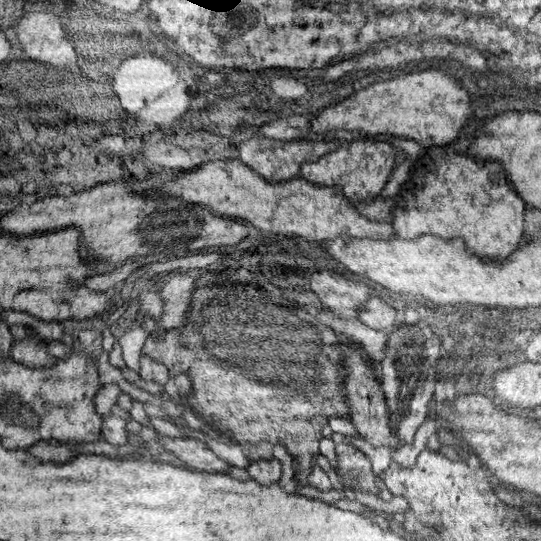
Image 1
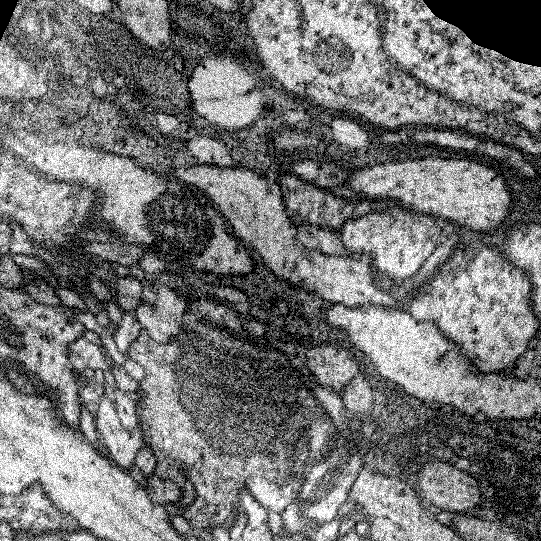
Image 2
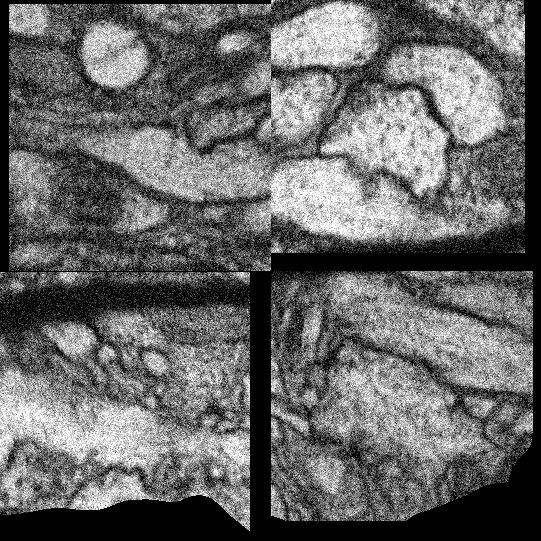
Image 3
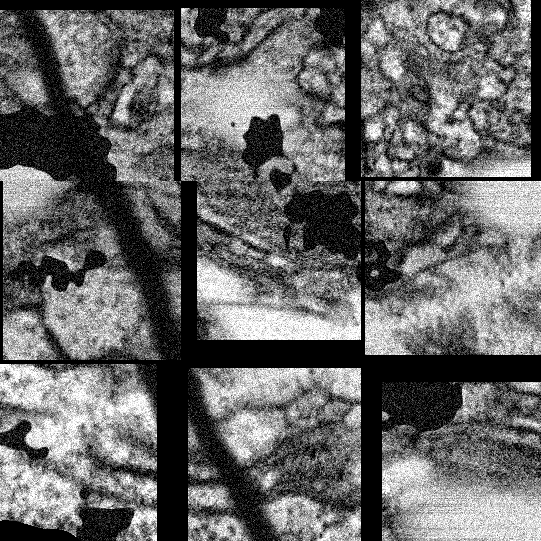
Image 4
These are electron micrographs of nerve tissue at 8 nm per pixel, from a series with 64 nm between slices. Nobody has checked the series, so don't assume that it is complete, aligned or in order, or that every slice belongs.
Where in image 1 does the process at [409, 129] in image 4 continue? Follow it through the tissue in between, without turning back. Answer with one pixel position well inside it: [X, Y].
[196, 454]

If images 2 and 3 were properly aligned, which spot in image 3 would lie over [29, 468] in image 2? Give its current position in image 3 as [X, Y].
[3, 433]

